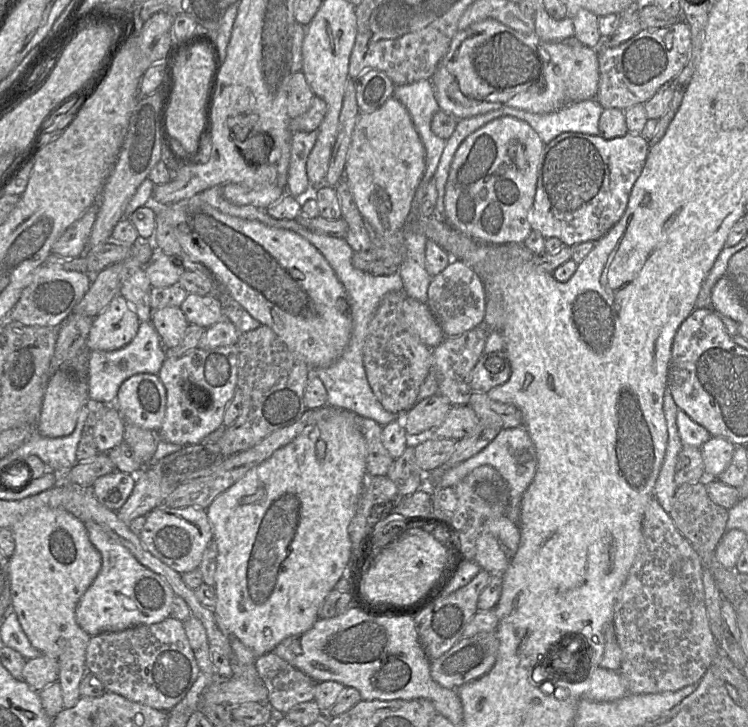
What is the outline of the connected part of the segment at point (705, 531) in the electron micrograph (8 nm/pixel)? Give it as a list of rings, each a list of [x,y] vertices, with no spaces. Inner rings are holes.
[[[699,481],[696,483],[685,483],[677,487],[670,517],[673,519],[679,532],[701,556],[701,554],[715,552],[718,543],[726,532],[728,511],[729,509],[711,500],[707,493],[705,482]]]

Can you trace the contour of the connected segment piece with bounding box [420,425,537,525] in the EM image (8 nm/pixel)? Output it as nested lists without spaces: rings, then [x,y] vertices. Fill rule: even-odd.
[[[523,425],[511,429],[502,429],[484,449],[458,466],[446,471],[437,482],[430,482],[428,475],[424,474],[423,487],[420,489],[427,490],[432,495],[432,492],[437,489],[455,487],[470,472],[482,465],[495,468],[506,481],[510,494],[506,516],[518,525],[523,494],[533,481],[537,469],[536,450],[527,429]]]

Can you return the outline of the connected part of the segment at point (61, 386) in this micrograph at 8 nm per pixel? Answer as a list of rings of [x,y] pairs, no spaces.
[[[67,370],[54,373],[47,384],[37,431],[41,436],[68,436],[75,428],[80,409],[86,405],[88,384],[74,378]]]

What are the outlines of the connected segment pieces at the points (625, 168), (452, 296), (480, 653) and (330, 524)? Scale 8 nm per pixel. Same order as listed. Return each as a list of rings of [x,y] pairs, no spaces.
[[[564,132],[555,137],[544,145],[538,166],[536,192],[528,217],[532,230],[544,238],[556,237],[568,247],[598,241],[624,213],[629,193],[640,175],[648,150],[649,141],[641,134],[626,133],[610,140],[579,132]]]
[[[452,259],[448,266],[431,278],[427,305],[445,337],[455,337],[473,329],[484,320],[486,295],[480,277],[464,262]]]
[[[495,632],[461,638],[441,657],[431,661],[432,679],[451,690],[486,675],[494,666],[499,649]]]
[[[342,410],[314,425],[308,425],[302,433],[287,445],[277,449],[268,459],[250,469],[229,489],[217,496],[206,509],[213,539],[218,546],[215,589],[217,602],[214,607],[217,622],[223,632],[239,639],[256,657],[272,652],[284,639],[308,631],[319,619],[318,611],[325,597],[343,576],[351,556],[351,540],[348,528],[355,515],[359,497],[367,474],[367,447],[364,436],[354,423],[356,413]]]

